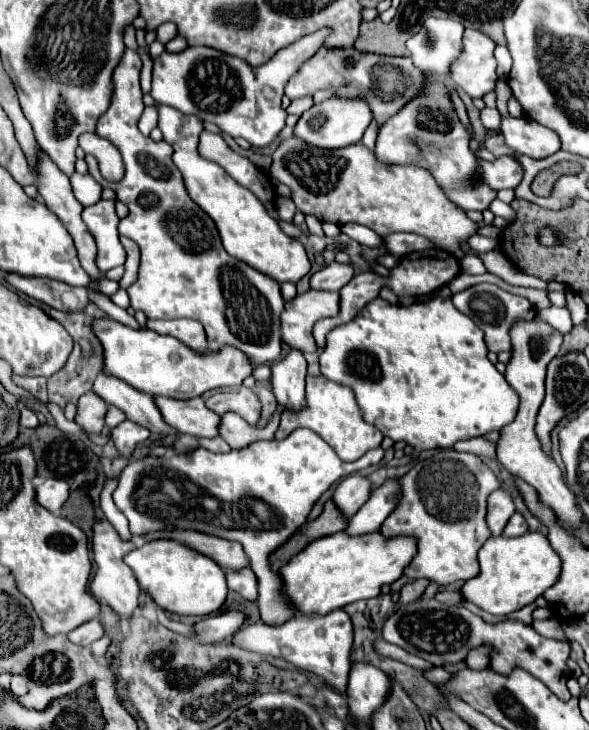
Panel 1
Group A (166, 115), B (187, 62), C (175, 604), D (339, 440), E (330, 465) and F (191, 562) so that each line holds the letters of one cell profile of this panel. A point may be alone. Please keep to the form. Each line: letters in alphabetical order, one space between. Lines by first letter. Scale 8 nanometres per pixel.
A
B
C F
D
E

